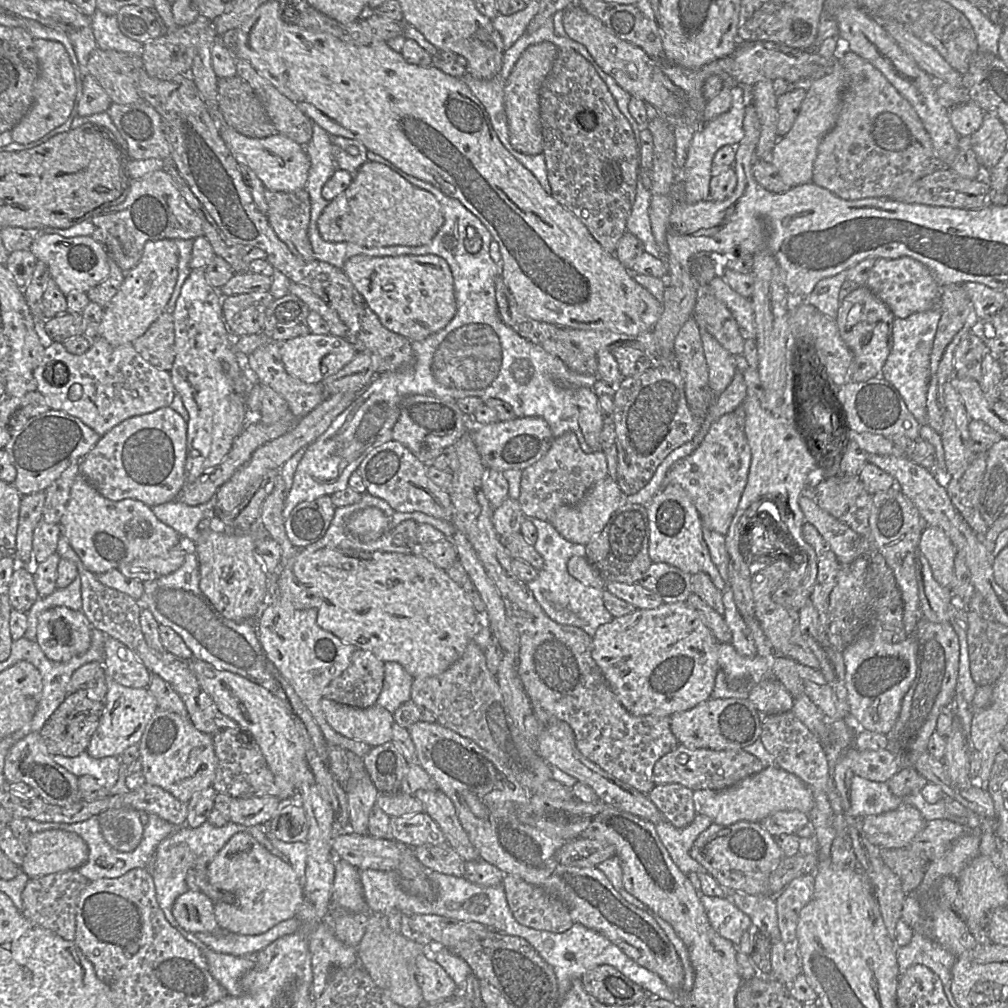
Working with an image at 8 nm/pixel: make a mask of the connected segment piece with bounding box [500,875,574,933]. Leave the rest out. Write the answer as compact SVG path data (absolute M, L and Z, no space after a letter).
M505 875L500 884L508 906L520 924L553 933L565 932L574 924L566 905L543 888L515 875Z

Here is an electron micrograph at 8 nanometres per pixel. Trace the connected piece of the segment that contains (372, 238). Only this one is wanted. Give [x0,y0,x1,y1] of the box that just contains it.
[317,161,443,248]

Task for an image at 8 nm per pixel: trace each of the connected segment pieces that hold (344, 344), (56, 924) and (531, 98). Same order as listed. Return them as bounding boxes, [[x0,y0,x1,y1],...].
[[280,332,358,383],[22,869,89,941],[504,42,559,154]]

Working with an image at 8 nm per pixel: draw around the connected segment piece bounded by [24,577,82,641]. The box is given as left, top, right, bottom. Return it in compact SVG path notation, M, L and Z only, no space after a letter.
M79 577L65 588L56 588L49 596L39 598L27 612L27 629L24 638L36 639L39 616L46 610L64 606L75 611L81 611L81 580Z

